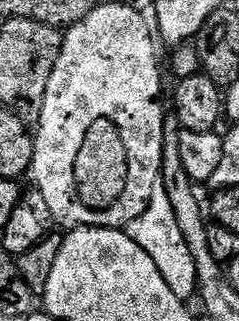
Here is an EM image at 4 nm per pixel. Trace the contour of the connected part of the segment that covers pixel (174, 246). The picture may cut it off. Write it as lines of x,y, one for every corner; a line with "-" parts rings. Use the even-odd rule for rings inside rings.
162,176
155,180
148,208
140,217
129,223
126,232
148,253
152,261
155,261
161,276
164,277
168,287
172,289
172,293
175,293
176,297
180,297
182,302
187,302
191,296
194,297
197,294
198,278
196,277
195,262
187,242
184,241
180,225
177,224
176,213
173,212
172,203
168,200

